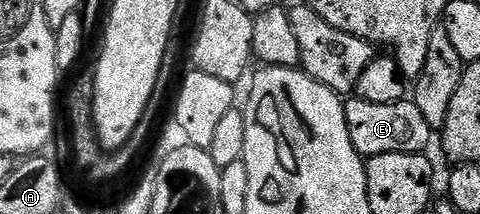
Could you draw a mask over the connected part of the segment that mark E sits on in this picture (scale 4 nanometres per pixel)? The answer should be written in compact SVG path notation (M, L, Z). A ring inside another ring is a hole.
M357 98L350 99L345 101L348 134L352 138L352 146L362 157L409 152L422 154L427 151L426 143L432 136L432 129L428 126L428 122L424 122L424 114L420 114L418 107L409 99L388 106L379 106Z

